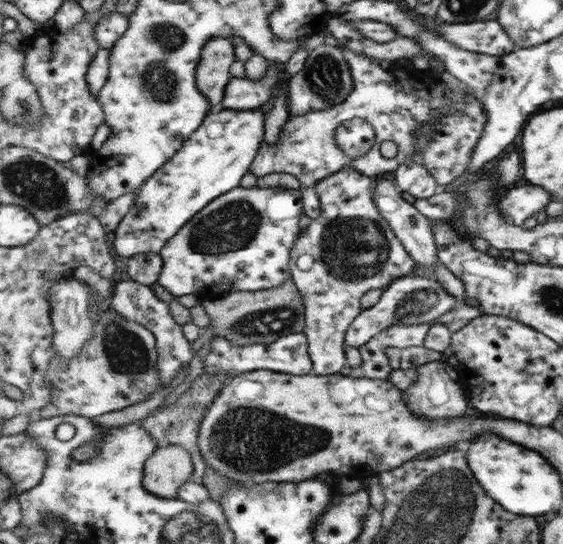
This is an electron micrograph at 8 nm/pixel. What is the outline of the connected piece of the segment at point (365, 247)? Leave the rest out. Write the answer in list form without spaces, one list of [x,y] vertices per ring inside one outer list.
[[[346,166],[338,173],[316,183],[314,189],[321,199],[322,213],[313,219],[296,240],[291,251],[291,272],[294,283],[303,294],[305,311],[304,333],[308,338],[309,352],[316,375],[338,374],[346,367],[344,353],[345,337],[352,322],[360,315],[360,301],[372,289],[384,290],[392,282],[410,276],[416,267],[416,260],[408,253],[391,223],[380,213],[375,202],[376,179],[360,173],[356,168]]]

